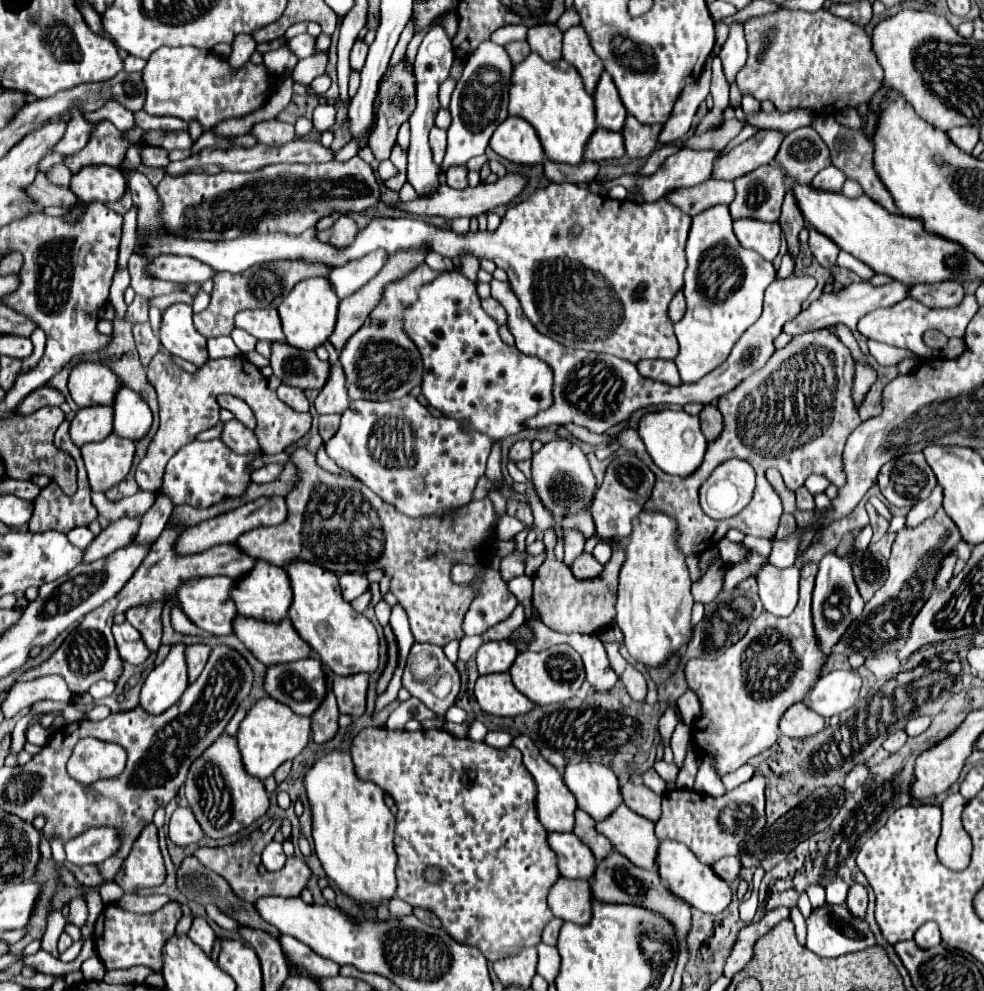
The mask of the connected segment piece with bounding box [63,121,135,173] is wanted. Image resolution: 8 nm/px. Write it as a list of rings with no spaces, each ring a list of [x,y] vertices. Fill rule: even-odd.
[[[99,121],[89,137],[89,143],[75,155],[63,159],[63,165],[77,173],[85,165],[111,165],[119,167],[125,159],[125,153],[135,143],[123,139],[119,129],[111,121]]]

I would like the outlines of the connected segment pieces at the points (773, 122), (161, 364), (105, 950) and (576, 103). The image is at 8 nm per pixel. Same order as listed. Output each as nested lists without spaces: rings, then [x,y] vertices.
[[[759,111],[757,115],[747,117],[747,123],[755,125],[755,127],[767,127],[767,129],[791,133],[791,131],[803,127],[803,125],[809,125],[811,119],[813,119],[811,111],[789,111],[787,115],[779,115],[779,111],[765,115],[763,111]]]
[[[159,351],[149,367],[147,367],[147,379],[157,391],[159,399],[159,415],[161,415],[161,425],[155,433],[155,437],[149,443],[147,455],[141,459],[141,463],[135,469],[135,481],[139,489],[143,491],[153,491],[157,493],[163,485],[163,473],[167,461],[187,443],[195,441],[195,437],[201,431],[207,431],[219,423],[219,405],[217,405],[217,395],[221,393],[231,393],[235,397],[241,397],[247,401],[247,405],[253,409],[257,417],[257,429],[255,435],[261,443],[263,453],[277,455],[285,451],[291,443],[299,441],[311,427],[311,415],[309,413],[297,413],[291,407],[287,407],[275,391],[267,387],[267,379],[263,373],[243,355],[229,357],[229,359],[213,359],[205,361],[203,367],[191,375],[183,371],[169,353]]]
[[[176,901],[167,903],[163,909],[151,915],[135,915],[115,905],[107,905],[95,923],[93,931],[95,951],[107,969],[129,969],[144,965],[151,967],[157,973],[161,971],[163,965],[163,943],[167,943],[167,939],[175,933],[176,925],[182,915],[180,904]]]
[[[529,53],[527,59],[513,67],[509,87],[509,115],[523,117],[533,125],[547,159],[571,165],[583,161],[585,143],[597,127],[593,97],[583,91],[583,81],[579,79],[577,69],[563,59],[547,63],[537,53]]]

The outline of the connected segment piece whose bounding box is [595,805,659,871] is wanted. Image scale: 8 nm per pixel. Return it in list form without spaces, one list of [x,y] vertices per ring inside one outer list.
[[[619,805],[619,811],[613,811],[605,821],[595,823],[595,829],[597,829],[597,833],[605,835],[611,841],[613,849],[617,853],[625,855],[631,863],[635,863],[637,867],[643,867],[647,871],[655,871],[655,851],[659,845],[659,839],[655,837],[655,823],[633,813],[627,805]]]

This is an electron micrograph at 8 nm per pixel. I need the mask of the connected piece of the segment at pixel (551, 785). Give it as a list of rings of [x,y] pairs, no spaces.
[[[519,735],[511,741],[513,747],[517,747],[523,755],[523,765],[527,767],[527,771],[533,775],[535,779],[535,785],[537,785],[537,795],[535,795],[535,807],[537,807],[537,819],[541,821],[541,825],[547,829],[547,831],[571,831],[571,827],[575,825],[575,809],[577,809],[577,803],[573,799],[573,795],[567,791],[565,783],[563,783],[563,777],[561,773],[551,765],[547,763],[539,749],[533,745],[533,741],[527,737],[527,735]]]

